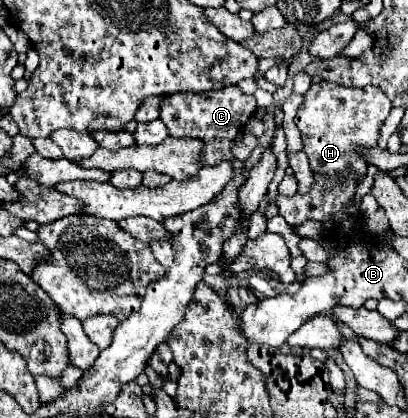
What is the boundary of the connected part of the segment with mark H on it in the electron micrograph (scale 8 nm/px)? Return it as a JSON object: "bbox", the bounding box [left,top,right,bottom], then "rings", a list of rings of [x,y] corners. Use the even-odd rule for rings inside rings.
{"bbox":[294,80,392,184],"rings":[[[326,80],[312,84],[304,94],[304,102],[294,118],[302,134],[304,152],[310,160],[312,172],[324,174],[326,178],[354,178],[360,184],[368,170],[368,162],[360,154],[360,148],[378,146],[380,126],[388,118],[390,110],[392,102],[376,86],[346,88]]]}

